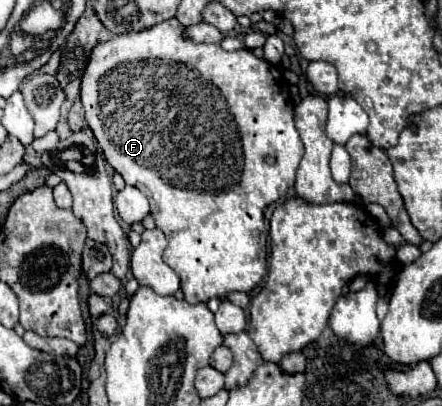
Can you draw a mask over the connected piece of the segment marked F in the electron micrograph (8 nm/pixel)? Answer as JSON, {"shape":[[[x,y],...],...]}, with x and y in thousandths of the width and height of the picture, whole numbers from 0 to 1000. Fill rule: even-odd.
{"shape":[[[371,49],[339,69],[326,69],[317,79],[285,79],[267,84],[253,99],[222,108],[208,123],[204,153],[186,187],[186,222],[181,246],[195,271],[195,300],[208,315],[240,399],[285,443],[285,453],[308,458],[335,493],[339,493],[339,532],[348,537],[353,557],[376,576],[380,606],[371,616],[371,645],[403,675],[407,709],[416,719],[416,739],[425,749],[471,744],[475,734],[507,734],[516,719],[566,719],[575,714],[597,675],[602,675],[602,586],[606,562],[597,547],[597,512],[624,493],[633,493],[661,458],[670,438],[670,414],[679,404],[679,389],[688,379],[688,360],[679,350],[679,335],[665,315],[665,261],[652,227],[652,202],[643,197],[638,177],[615,163],[611,153],[579,143],[566,123],[534,123],[511,128],[498,108],[457,108],[439,103],[416,84],[416,64],[398,49]],[[244,192],[240,212],[249,227],[231,227],[231,197]],[[602,384],[620,384],[620,404],[602,404]]]}

